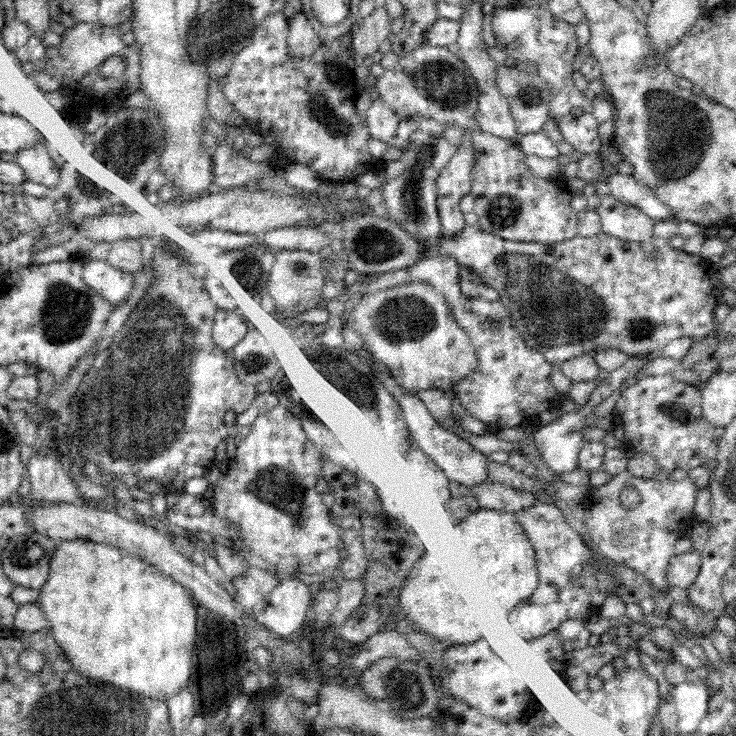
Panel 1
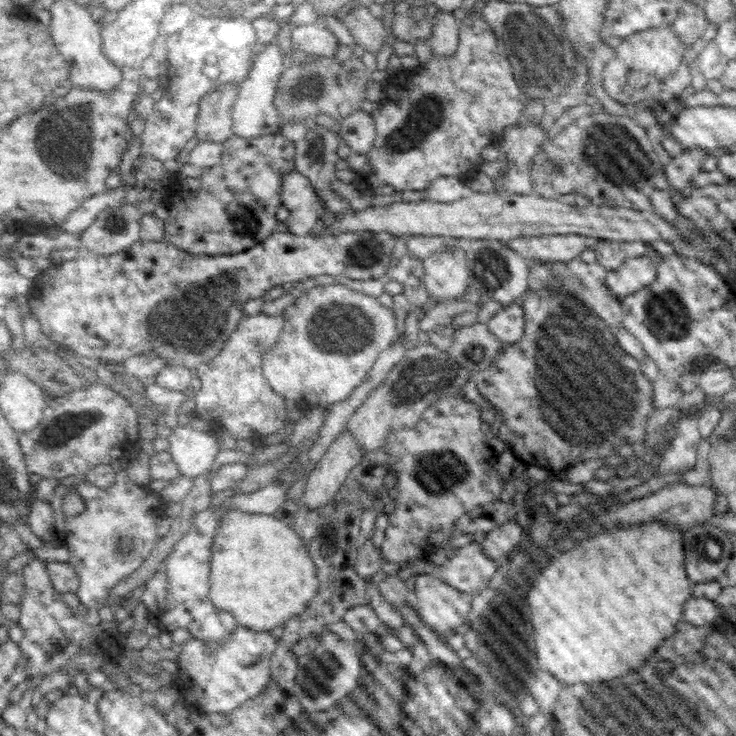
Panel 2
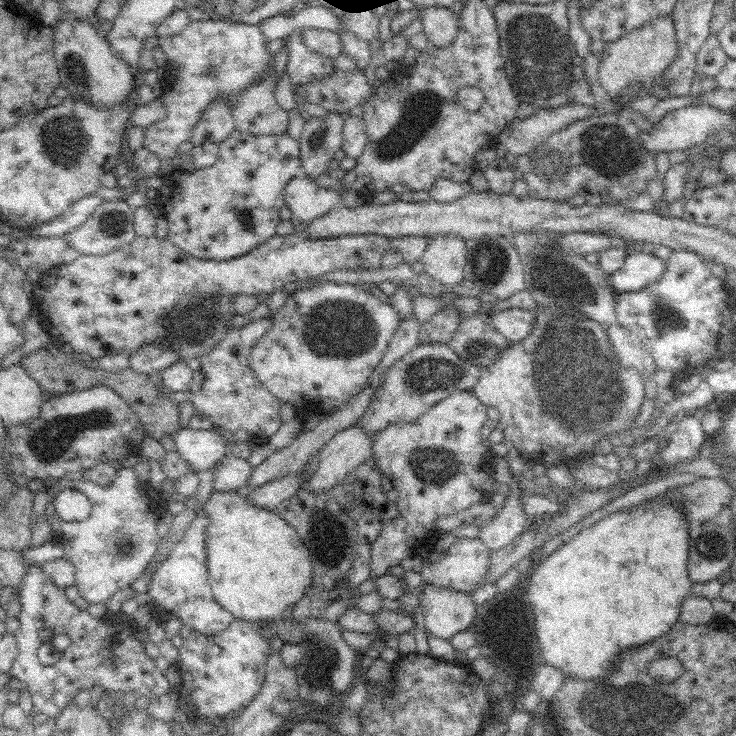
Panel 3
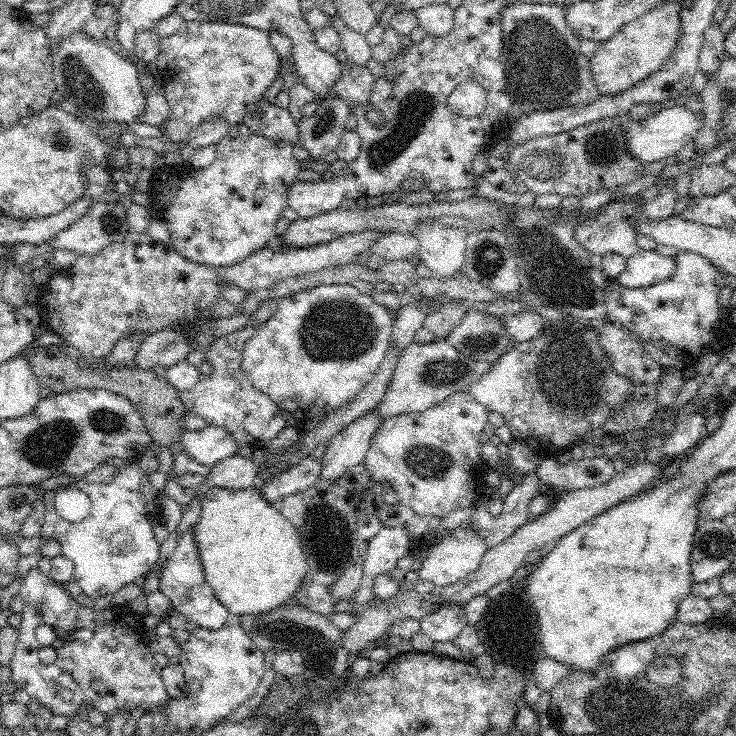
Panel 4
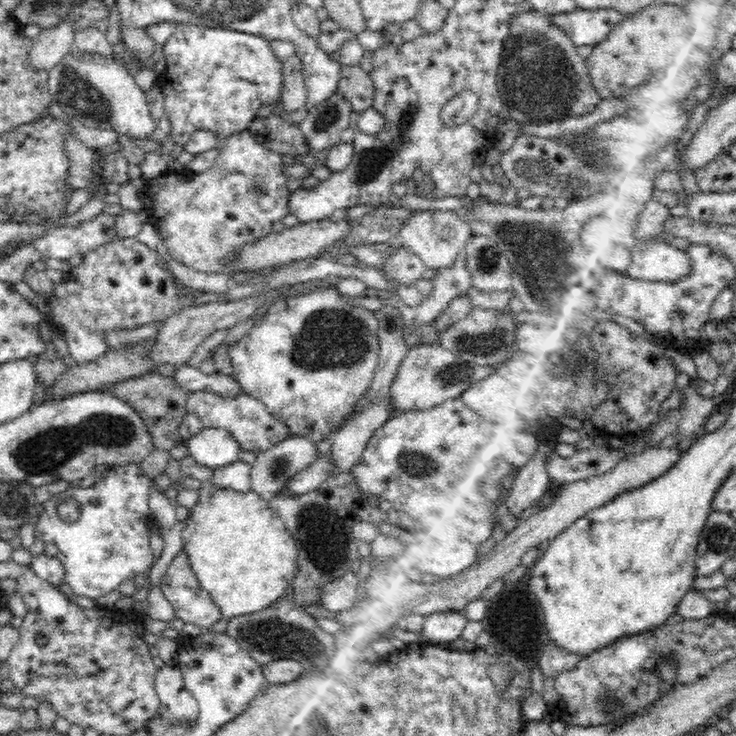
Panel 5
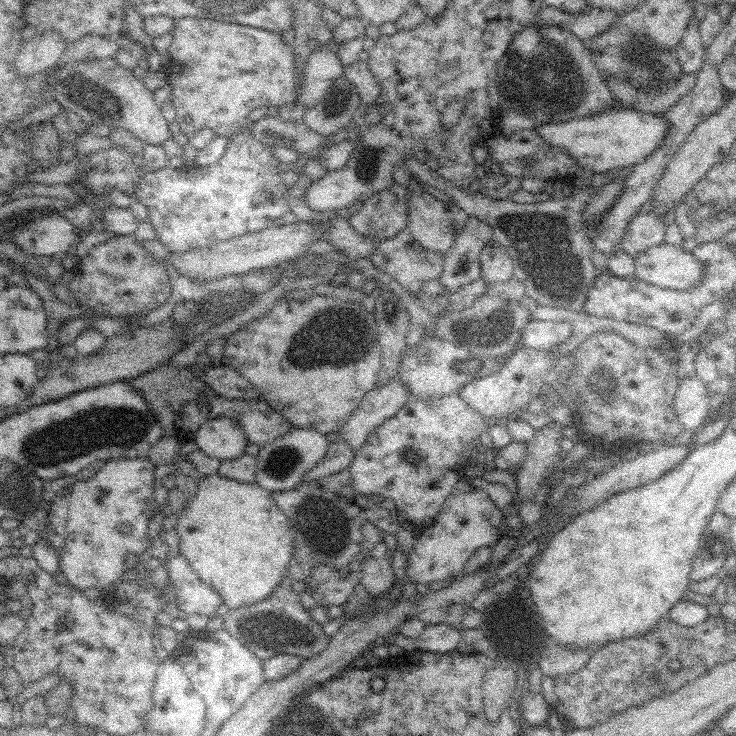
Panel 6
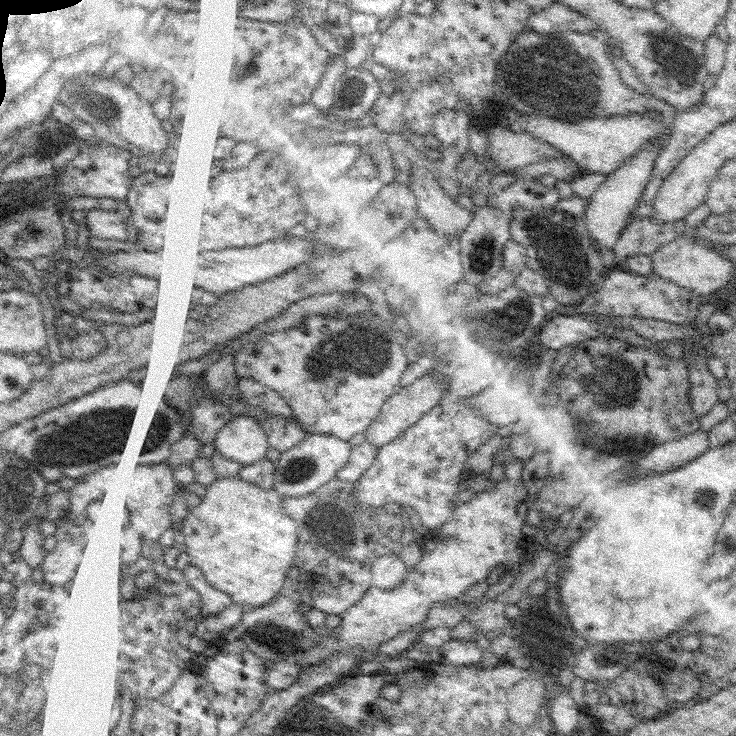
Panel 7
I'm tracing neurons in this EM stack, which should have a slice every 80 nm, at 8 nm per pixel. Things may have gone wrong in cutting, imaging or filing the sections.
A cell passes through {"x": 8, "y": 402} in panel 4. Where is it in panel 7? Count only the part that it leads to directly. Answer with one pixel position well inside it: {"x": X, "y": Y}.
{"x": 0, "y": 378}

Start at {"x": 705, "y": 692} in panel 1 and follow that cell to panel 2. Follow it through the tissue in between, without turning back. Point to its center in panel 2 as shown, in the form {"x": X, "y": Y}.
{"x": 72, "y": 723}

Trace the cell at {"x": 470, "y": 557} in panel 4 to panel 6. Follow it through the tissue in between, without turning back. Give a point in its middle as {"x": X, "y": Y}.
{"x": 469, "y": 520}

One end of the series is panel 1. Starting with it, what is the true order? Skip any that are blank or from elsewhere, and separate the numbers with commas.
1, 2, 3, 4, 5, 6, 7

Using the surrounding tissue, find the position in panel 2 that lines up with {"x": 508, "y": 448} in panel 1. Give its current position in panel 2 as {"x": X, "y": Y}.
{"x": 240, "y": 460}

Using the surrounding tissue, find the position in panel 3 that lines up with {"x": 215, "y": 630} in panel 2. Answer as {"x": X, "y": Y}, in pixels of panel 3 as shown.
{"x": 215, "y": 630}

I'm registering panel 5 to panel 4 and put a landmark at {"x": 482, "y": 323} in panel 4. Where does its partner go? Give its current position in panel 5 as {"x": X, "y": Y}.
{"x": 479, "y": 329}

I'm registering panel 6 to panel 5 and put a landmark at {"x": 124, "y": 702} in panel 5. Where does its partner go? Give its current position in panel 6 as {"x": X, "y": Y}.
{"x": 127, "y": 696}

